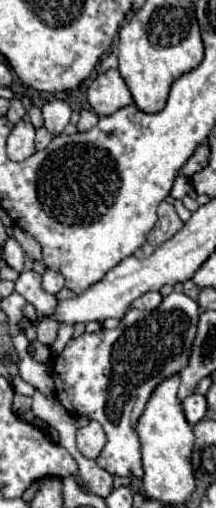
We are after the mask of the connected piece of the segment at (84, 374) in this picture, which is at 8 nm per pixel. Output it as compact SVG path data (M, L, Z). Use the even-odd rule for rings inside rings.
M172 292L162 300L162 304L152 312L128 310L126 316L120 320L120 326L114 330L98 330L94 334L82 334L68 342L64 352L52 360L52 376L56 382L56 398L72 416L86 416L90 420L100 422L106 432L106 446L102 454L96 458L98 466L112 476L134 476L142 480L142 458L140 458L140 444L136 436L136 422L148 402L156 384L168 376L178 374L190 356L190 348L196 336L198 326L198 304L196 300L188 298L184 292Z

